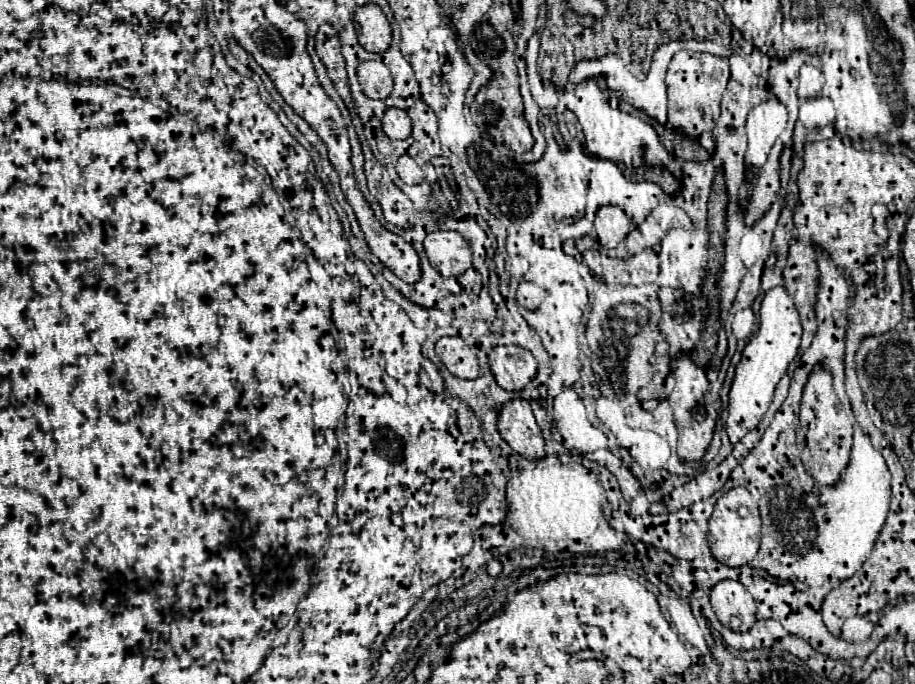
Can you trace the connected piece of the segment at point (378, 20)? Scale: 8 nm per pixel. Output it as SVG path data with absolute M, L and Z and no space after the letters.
M363 4L355 12L355 22L361 26L363 48L367 52L383 52L391 46L391 24L379 4Z

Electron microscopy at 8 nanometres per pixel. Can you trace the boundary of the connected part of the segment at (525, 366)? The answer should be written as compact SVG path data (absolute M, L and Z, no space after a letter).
M497 346L491 352L491 368L503 390L523 390L537 372L537 360L521 346Z

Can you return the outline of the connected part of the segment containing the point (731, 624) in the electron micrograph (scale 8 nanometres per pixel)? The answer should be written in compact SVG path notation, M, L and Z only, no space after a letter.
M719 580L709 588L711 610L717 620L734 631L747 632L755 622L755 600L739 580Z

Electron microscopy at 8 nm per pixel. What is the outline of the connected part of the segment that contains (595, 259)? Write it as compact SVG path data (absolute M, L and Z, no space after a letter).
M647 248L631 258L611 258L599 250L585 250L583 262L591 274L607 284L647 284L655 282L659 274L657 252Z

